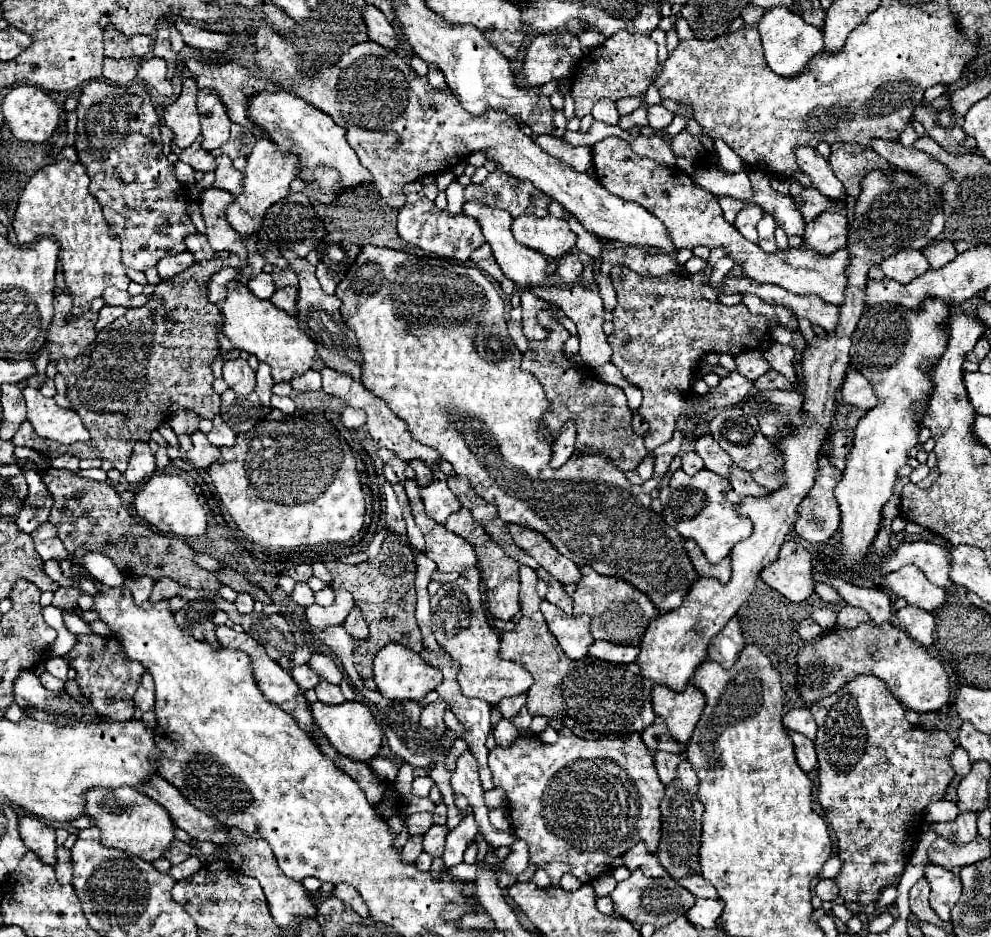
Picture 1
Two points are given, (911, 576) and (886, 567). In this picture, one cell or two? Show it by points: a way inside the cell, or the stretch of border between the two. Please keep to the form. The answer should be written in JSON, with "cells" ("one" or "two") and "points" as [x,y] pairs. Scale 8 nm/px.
{"cells":"two","points":[[884,575],[898,571],[898,569],[906,565],[916,566],[932,583],[935,583],[943,590],[947,590]]}

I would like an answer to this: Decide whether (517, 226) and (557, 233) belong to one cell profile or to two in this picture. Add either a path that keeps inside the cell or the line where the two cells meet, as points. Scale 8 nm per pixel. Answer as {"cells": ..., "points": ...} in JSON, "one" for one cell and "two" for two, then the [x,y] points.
{"cells":"one","points":[[527,239]]}

